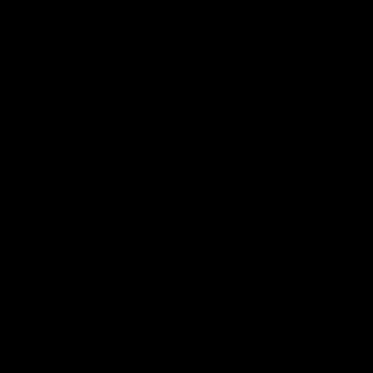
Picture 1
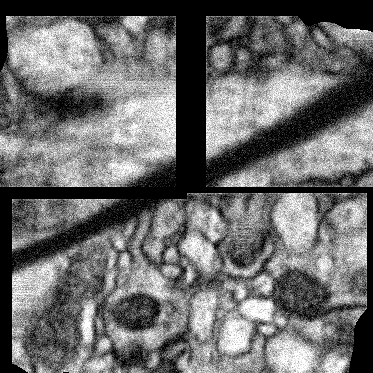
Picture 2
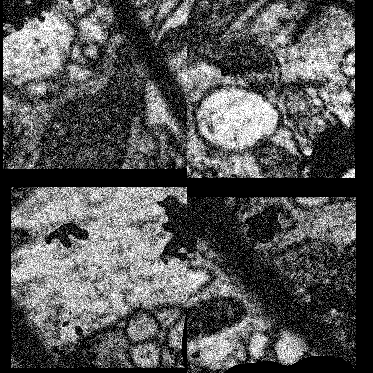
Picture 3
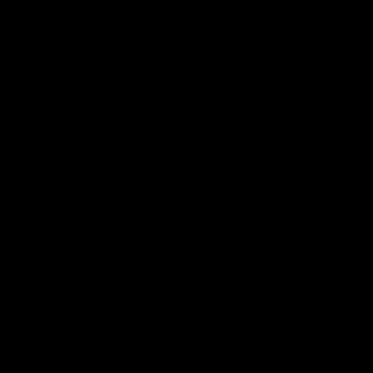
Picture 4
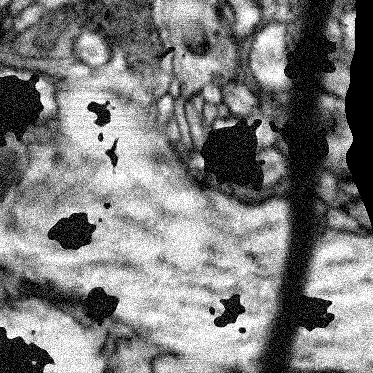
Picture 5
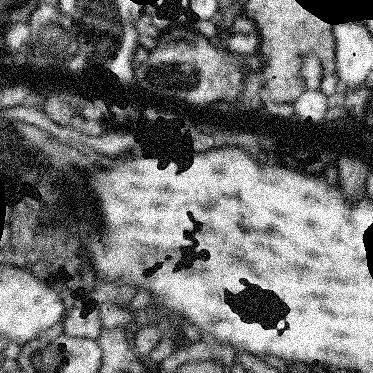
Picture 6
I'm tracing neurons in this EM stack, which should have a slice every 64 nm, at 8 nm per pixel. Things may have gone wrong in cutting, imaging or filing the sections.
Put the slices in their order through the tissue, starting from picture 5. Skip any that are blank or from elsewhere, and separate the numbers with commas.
5, 2, 6, 3

